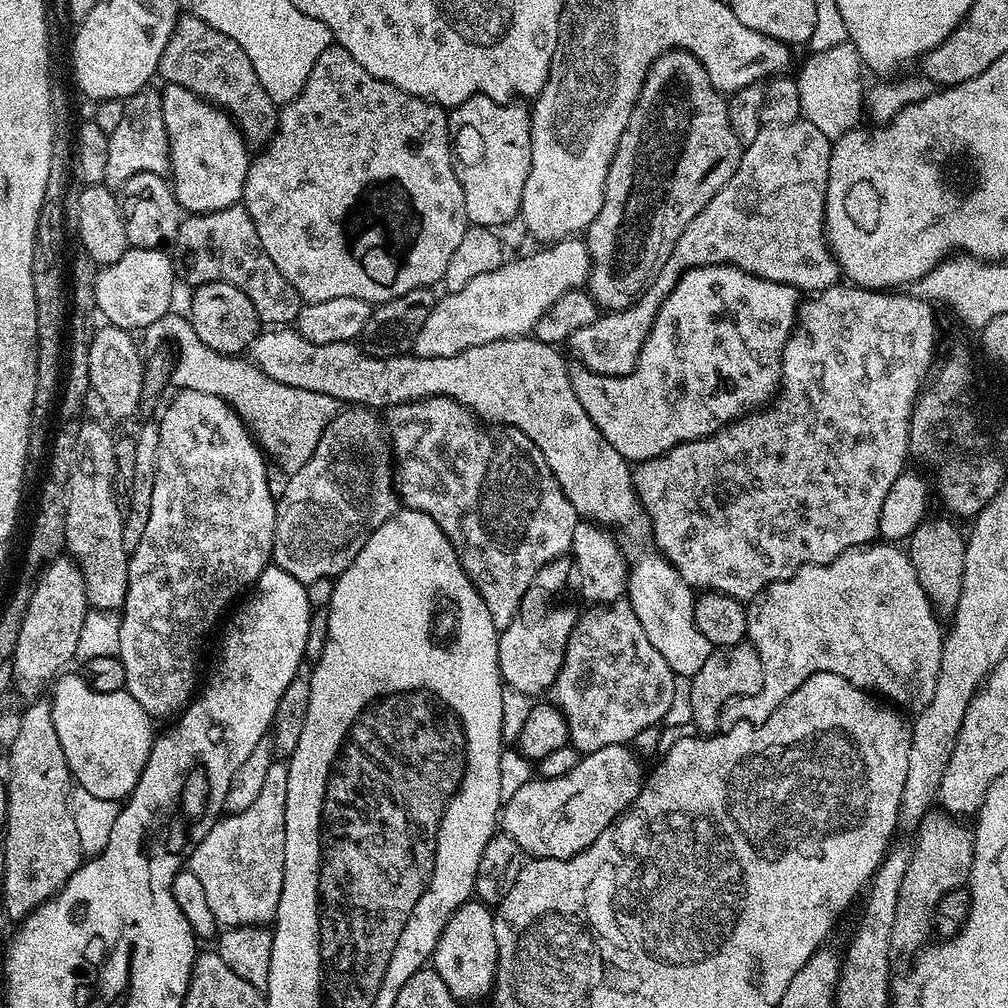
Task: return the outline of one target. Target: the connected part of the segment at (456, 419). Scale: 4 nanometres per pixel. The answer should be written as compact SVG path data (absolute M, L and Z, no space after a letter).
M431 396L427 400L396 404L393 408L387 409L386 431L392 445L396 490L403 507L413 512L426 514L430 518L434 518L434 522L438 522L438 526L442 530L442 534L446 534L450 546L454 546L454 550L458 554L458 562L462 562L462 570L470 578L470 582L476 587L478 594L482 594L482 602L486 602L486 610L490 610L490 618L494 622L494 626L497 630L506 629L514 621L514 616L519 613L520 604L524 600L528 588L537 583L543 569L564 558L560 556L567 557L571 553L574 530L578 523L576 508L564 497L564 491L558 486L546 458L542 458L542 450L538 450L538 446L534 446L534 442L530 442L530 438L526 434L522 434L522 430L507 426L485 426L464 405L449 399L448 396Z

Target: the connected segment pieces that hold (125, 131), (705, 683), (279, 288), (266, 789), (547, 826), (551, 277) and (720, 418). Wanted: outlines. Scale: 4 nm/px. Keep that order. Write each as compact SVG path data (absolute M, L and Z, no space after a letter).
M154 90L137 92L129 96L120 123L113 132L108 133L108 152L106 161L106 178L104 184L113 190L123 189L134 174L153 172L164 176L169 171L172 159L166 134L166 122L162 118L160 92Z
M751 643L713 648L706 662L702 662L702 670L690 677L688 686L686 708L692 711L692 720L700 727L697 729L704 734L715 733L721 727L724 707L735 696L751 696L753 692L762 690L763 681L762 658Z
M243 206L223 208L217 212L202 212L189 215L181 219L180 229L174 241L174 271L181 281L199 286L209 284L215 280L225 280L228 284L238 286L250 302L254 302L254 310L258 314L261 325L264 326L292 326L295 325L302 307L298 290L278 274L278 266L270 262L270 254L262 250L262 242L258 242L258 230L254 230L254 222Z
M273 762L258 799L250 802L246 810L217 819L216 825L195 841L187 857L187 867L202 882L217 925L237 928L239 924L267 925L275 921L286 858L287 781L287 763Z
M623 744L614 746L602 746L602 750L581 755L568 774L561 777L543 779L533 778L519 787L514 798L510 798L502 804L502 831L529 857L541 860L569 860L572 856L577 856L582 850L586 850L606 830L614 823L617 816L628 809L638 798L641 788L646 779L646 768L640 765L641 757L637 755L631 747Z
M568 237L555 241L530 256L500 265L496 271L482 274L474 278L468 286L460 291L445 293L432 308L426 326L428 348L426 354L430 357L450 357L464 349L485 345L486 342L516 339L529 335L536 327L539 318L569 290L581 289L588 281L592 260L589 258L587 243L579 237Z
M703 264L697 268L689 268L680 275L679 282L668 295L663 306L660 307L652 333L648 335L648 341L640 351L635 370L625 376L603 376L592 372L579 362L573 363L574 366L571 365L568 368L568 377L574 386L574 394L578 394L578 402L582 402L582 410L586 410L586 414L590 414L594 426L598 426L598 430L606 438L606 442L610 442L610 446L614 446L614 450L618 450L618 454L622 454L625 460L639 462L658 458L674 446L712 436L719 428L725 428L732 421L739 420L745 413L763 409L775 397L780 386L782 354L786 342L792 336L792 329L796 326L801 303L801 293L797 289L791 288L790 285L763 280L746 270L735 268L732 264Z

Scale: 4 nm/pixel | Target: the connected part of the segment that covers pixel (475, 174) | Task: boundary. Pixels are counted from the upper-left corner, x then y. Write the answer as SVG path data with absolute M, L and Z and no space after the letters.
M478 95L470 97L466 102L462 102L448 112L448 135L452 137L452 154L456 165L456 177L462 186L462 194L466 202L466 214L473 225L481 228L499 229L499 224L504 224L507 220L512 219L515 221L520 211L522 190L526 190L526 178L530 174L530 166L532 165L532 117L529 109L527 107L524 109L520 104L523 103L499 104L497 100L491 100L488 96Z

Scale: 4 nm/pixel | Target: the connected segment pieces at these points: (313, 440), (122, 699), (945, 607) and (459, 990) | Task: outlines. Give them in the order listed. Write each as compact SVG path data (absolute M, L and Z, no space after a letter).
M169 314L158 318L158 322L142 332L142 340L144 336L148 344L160 344L163 340L176 343L176 365L172 368L172 376L170 372L170 380L177 384L175 387L224 397L251 428L273 465L276 463L284 474L302 470L310 454L314 454L326 426L336 417L337 400L314 390L302 390L278 382L267 376L259 364L247 359L244 361L240 356L223 356L210 350L210 346L206 346L202 338L194 334L191 320L180 316Z
M66 672L57 677L52 686L54 692L49 699L51 717L58 732L58 740L62 743L68 770L72 773L75 783L88 794L93 794L94 798L102 798L103 801L123 801L131 795L134 786L140 781L145 764L149 760L156 737L156 730L152 728L153 719L128 691L98 694L86 686L81 675L70 673Z
M925 518L906 540L906 551L914 566L914 574L918 574L922 590L928 595L932 607L940 614L955 613L962 594L962 578L966 562L965 533L963 531L960 533L951 524L953 521L948 520Z
M483 902L463 904L446 922L432 951L431 967L436 969L442 982L446 982L457 1002L480 1000L487 992L489 995L495 985L498 946L494 938L493 915L493 909Z

